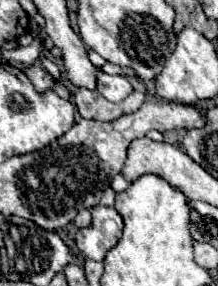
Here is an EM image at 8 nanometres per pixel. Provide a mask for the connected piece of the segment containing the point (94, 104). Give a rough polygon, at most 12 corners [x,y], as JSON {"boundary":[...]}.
{"boundary":[[78,88],[74,102],[82,118],[112,122],[144,104],[142,92],[110,102]]}

